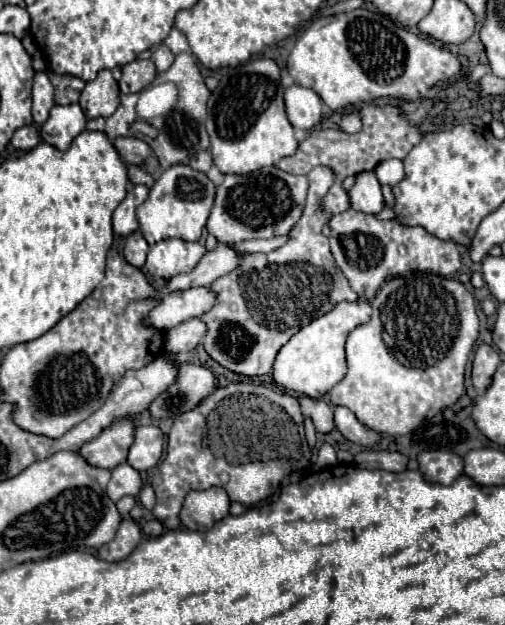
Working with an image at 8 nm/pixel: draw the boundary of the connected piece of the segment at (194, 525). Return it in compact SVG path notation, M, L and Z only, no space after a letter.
M211 487L205 491L191 491L185 497L183 509L181 509L181 523L191 529L209 529L217 521L225 519L229 515L229 497L223 487Z

